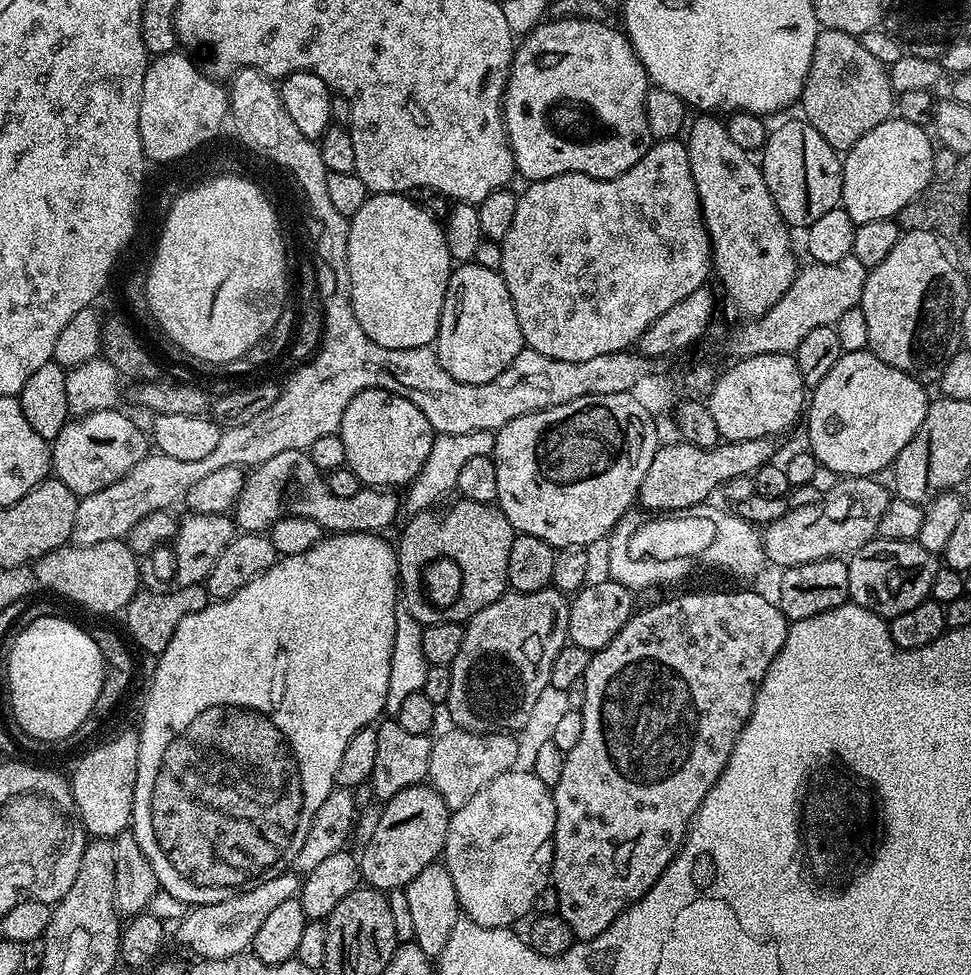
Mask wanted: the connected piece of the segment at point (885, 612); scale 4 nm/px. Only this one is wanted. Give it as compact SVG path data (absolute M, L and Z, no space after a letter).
M871 540L866 546L862 546L853 552L847 561L848 577L848 599L851 603L862 606L874 614L891 618L898 614L906 614L906 610L914 610L924 600L929 599L934 582L934 574L938 567L938 560L933 553L927 552L924 547L915 540Z

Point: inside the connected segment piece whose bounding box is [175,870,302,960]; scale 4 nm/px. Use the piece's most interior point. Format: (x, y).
(223, 929)

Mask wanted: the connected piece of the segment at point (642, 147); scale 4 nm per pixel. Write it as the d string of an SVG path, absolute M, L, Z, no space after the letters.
M555 19L537 24L528 35L519 41L512 58L512 71L508 73L508 85L504 91L502 107L504 109L504 129L508 135L508 145L514 154L516 171L521 177L524 175L525 181L528 182L554 178L558 174L566 174L567 172L581 172L599 180L613 180L618 174L630 170L630 166L634 166L634 162L638 162L638 158L642 158L642 154L646 154L646 150L653 143L644 109L650 87L648 72L636 57L636 52L632 49L627 35L619 27L616 27L617 29L611 28L611 23L599 20Z

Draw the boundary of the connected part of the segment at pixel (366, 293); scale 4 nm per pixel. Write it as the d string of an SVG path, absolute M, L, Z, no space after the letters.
M394 192L369 195L366 206L348 221L348 269L352 309L358 326L378 346L392 350L426 348L436 339L440 315L446 298L446 286L452 276L454 261L446 246L443 227L415 199Z

